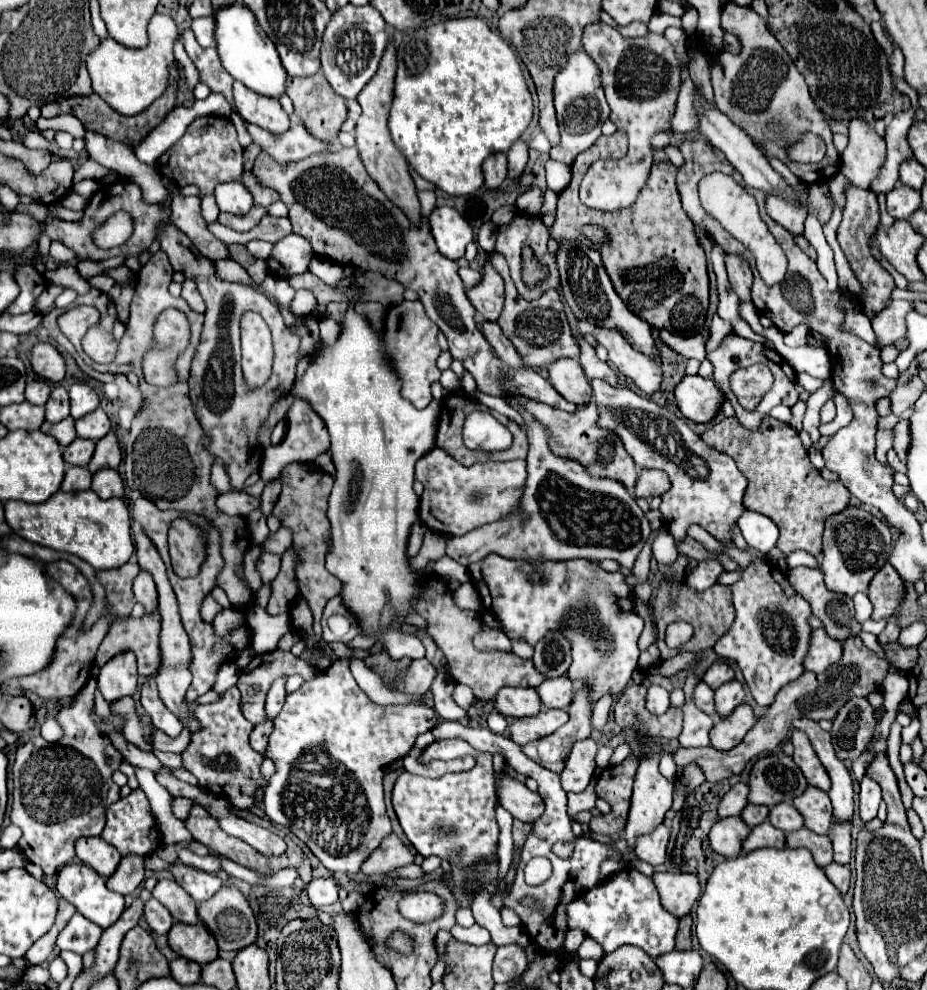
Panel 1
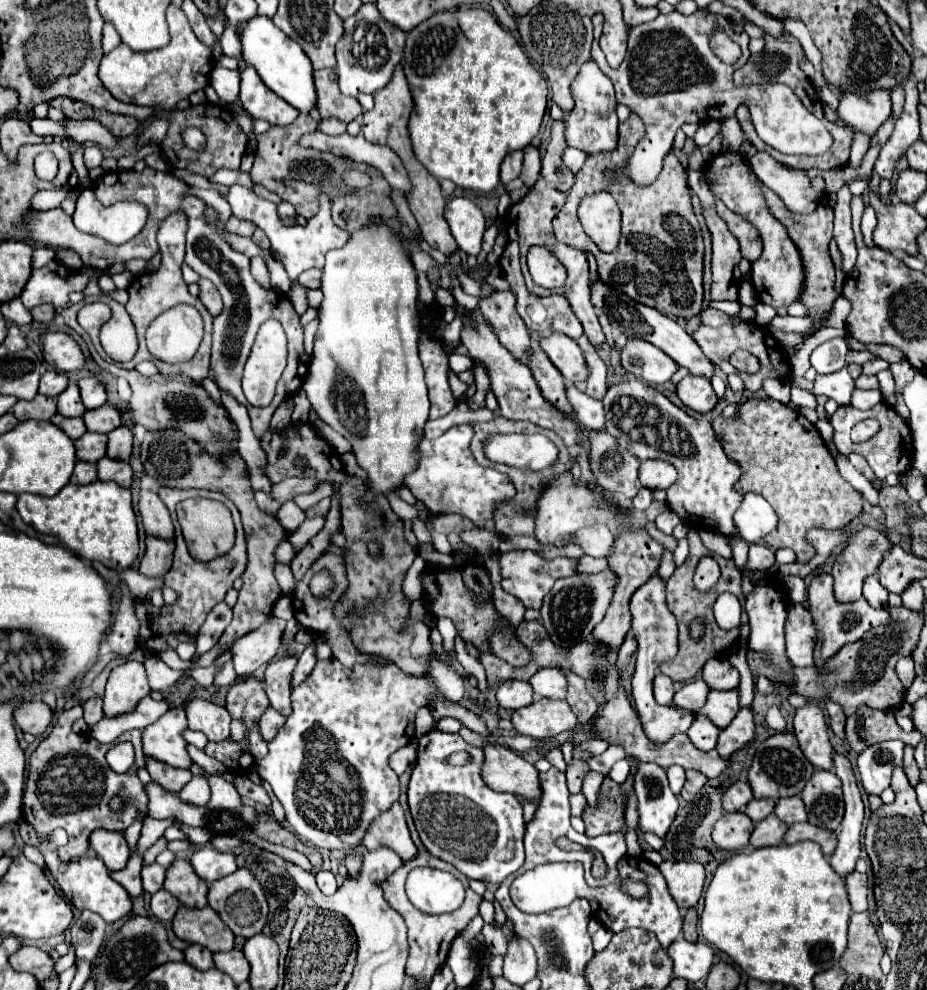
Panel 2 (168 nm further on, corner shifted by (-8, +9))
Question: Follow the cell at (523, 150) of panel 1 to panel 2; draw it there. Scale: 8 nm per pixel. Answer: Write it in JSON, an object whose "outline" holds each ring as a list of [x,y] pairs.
{"outline":[[[528,145],[524,149],[524,165],[522,165],[522,183],[526,187],[534,187],[534,183],[538,181],[540,177],[540,169],[542,169],[542,163],[540,163],[540,151],[532,145]]]}

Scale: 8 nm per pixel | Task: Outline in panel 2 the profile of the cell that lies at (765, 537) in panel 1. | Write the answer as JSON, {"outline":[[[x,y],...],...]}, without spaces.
{"outline":[[[746,493],[742,505],[734,513],[734,525],[738,535],[746,543],[760,541],[766,533],[770,533],[778,523],[778,517],[770,503],[758,493]]]}

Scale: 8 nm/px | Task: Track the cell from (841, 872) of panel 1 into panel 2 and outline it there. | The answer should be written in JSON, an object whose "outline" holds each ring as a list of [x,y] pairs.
{"outline":[[[854,871],[846,877],[848,899],[852,903],[852,911],[866,911],[868,909],[868,877]]]}

